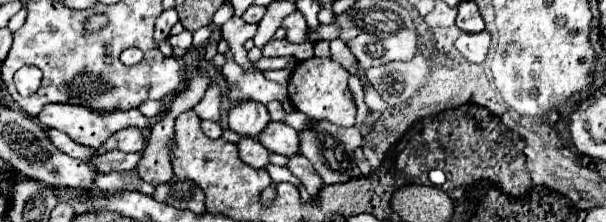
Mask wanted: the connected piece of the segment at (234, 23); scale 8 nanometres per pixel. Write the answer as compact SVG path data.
M232 16L224 26L222 26L222 38L228 42L234 54L234 62L240 64L244 70L254 70L252 64L247 58L247 52L244 50L244 42L250 40L256 34L256 24L246 24L242 18Z

